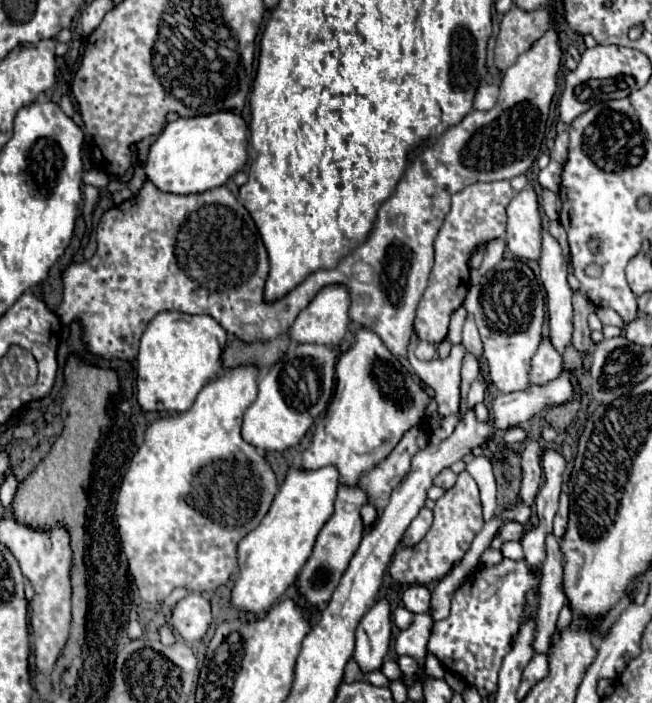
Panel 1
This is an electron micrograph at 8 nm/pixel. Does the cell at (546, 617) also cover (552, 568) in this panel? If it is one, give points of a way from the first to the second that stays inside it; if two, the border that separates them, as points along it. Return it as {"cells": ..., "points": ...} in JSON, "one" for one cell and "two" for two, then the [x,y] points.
{"cells":"one","points":[[548,591]]}

